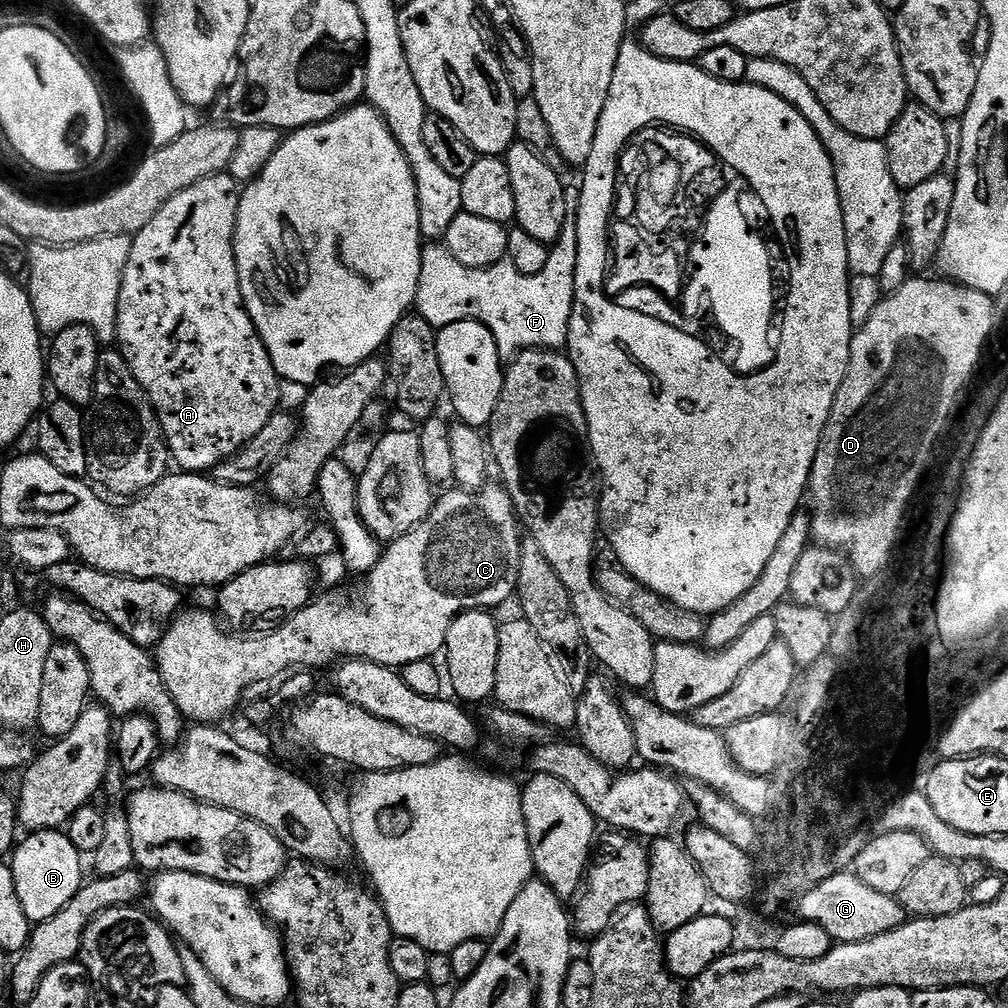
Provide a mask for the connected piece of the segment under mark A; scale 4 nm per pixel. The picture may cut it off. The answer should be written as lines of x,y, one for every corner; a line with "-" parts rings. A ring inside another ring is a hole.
221,174
200,180
194,186
182,190
177,196
172,196
154,214
149,224
136,233
132,240
130,258
126,262
126,270
120,287
120,301
118,302
118,326
116,338
119,351
124,353
124,358
131,375
135,376
140,387
144,389
156,417
160,419
160,429
164,431
164,440
168,444
168,450
173,461
181,464
183,471
188,474
204,474
209,470
215,470
224,460
230,459
232,453
239,452
244,445
256,437
258,430
270,422
270,418
278,411
280,402
280,381
276,368
272,365
270,354
250,318
250,314
244,309
244,299
240,289
238,278
238,266
236,265
236,251
232,245
236,241
236,215
240,205
241,189
236,188
238,180
235,175

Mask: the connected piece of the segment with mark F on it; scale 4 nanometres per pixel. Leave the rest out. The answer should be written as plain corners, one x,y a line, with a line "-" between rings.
568,211
566,214
566,222
564,223
564,229
560,235
559,240
556,241
554,247
549,251
548,261
544,269
538,274
533,276
527,276
517,270
512,261
505,258
499,260
497,264
491,264
489,268
471,268
466,266
462,262
458,262
458,258
454,258
454,254
450,254
450,250
443,243
437,242
437,244
429,243
425,247
422,254
422,274
420,275
420,281
418,282
418,294
416,295
416,302
414,305
415,311
432,326
434,329
442,329
446,326
450,326
454,322
459,320
477,320
479,324
485,324
485,326
494,334
501,353
519,354
530,348
547,348
549,350
560,350
568,343
568,327
570,326
570,318
572,317
572,307
574,306
574,274
576,273
576,263
578,262
578,230
576,229
576,214
575,211

